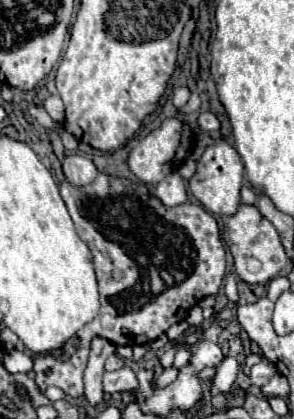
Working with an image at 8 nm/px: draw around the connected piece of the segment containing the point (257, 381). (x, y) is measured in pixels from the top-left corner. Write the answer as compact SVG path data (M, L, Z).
M262 359L260 363L256 363L256 365L252 367L252 371L250 371L250 381L252 381L252 385L262 387L262 385L266 385L266 383L270 381L270 377L272 377L274 373L276 373L276 367L274 367L270 361Z

